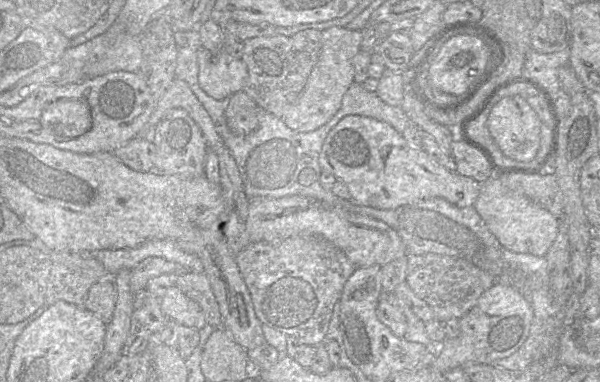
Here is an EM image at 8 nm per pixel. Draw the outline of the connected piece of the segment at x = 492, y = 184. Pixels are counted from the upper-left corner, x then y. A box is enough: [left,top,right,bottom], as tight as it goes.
[473,175,560,256]

